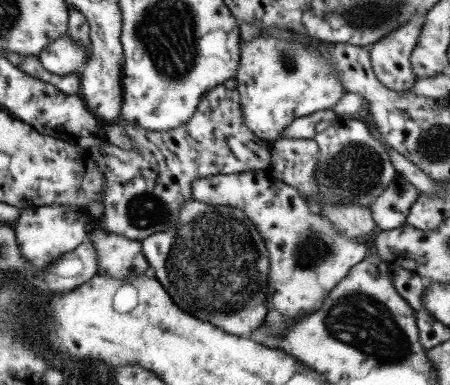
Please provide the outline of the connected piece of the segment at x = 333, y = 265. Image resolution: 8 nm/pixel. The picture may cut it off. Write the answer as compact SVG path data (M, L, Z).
M269 168L197 178L192 182L190 193L195 201L210 206L238 208L254 223L254 230L264 240L268 252L268 311L274 311L284 319L296 321L318 310L328 292L352 266L366 257L369 250L363 241L340 236L322 214L314 215L309 211L300 193L275 179Z

